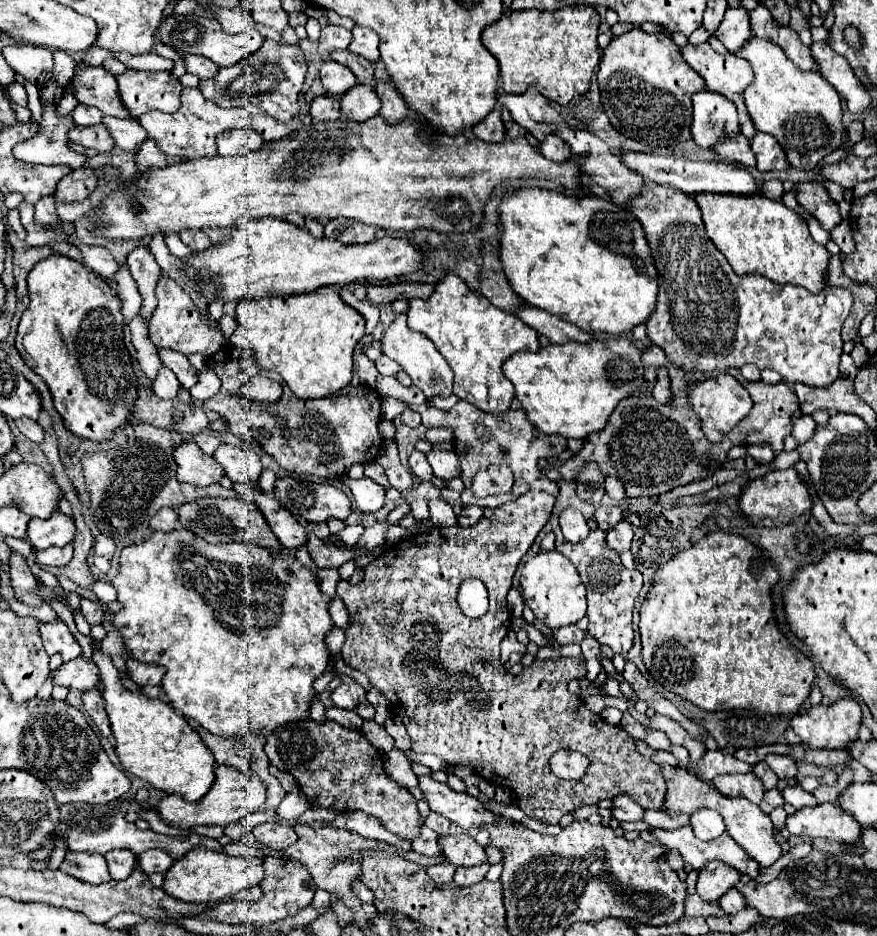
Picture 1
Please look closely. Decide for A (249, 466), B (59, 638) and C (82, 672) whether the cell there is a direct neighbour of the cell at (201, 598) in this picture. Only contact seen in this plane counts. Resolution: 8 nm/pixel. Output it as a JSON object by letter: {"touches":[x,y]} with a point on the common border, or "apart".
{"A":"apart","B":"apart","C":"apart"}

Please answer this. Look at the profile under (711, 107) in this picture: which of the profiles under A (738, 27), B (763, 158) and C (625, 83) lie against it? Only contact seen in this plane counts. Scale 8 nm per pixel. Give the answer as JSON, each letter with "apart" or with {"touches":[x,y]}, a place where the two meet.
{"A":"apart","B":"apart","C":{"touches":[691,112]}}

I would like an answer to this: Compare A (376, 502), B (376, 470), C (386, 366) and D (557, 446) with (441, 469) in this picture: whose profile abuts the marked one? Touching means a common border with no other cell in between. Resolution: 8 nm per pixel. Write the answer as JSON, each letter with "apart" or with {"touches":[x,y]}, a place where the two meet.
{"A":"apart","B":"apart","C":"apart","D":{"touches":[459,462]}}

